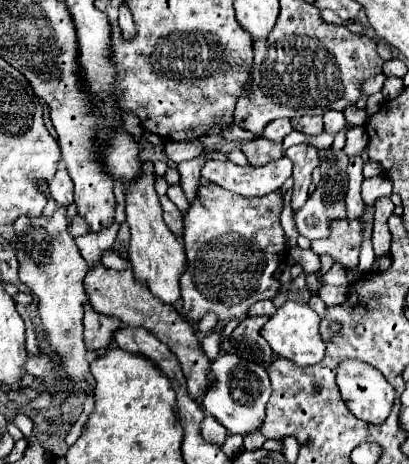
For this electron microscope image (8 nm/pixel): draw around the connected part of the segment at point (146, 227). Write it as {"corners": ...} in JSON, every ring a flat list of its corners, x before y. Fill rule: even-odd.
{"corners":[[142,162,144,176,138,176,130,188,124,188,126,202,126,222,130,226,130,262,134,276,144,282,150,292,166,304,174,304,180,298,180,276,186,270,186,254,184,244,178,240,166,226,162,218,162,206,158,202,158,194,154,190,156,174,152,162]]}

